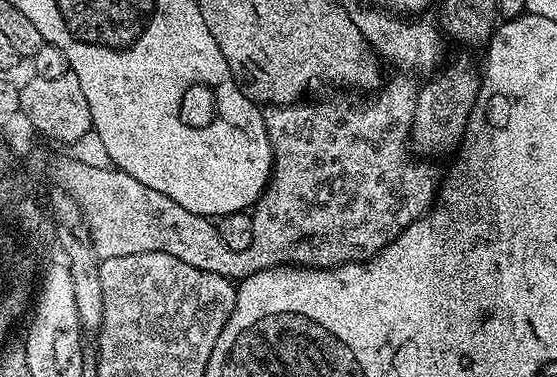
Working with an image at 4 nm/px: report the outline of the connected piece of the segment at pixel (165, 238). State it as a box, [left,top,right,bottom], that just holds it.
[58,73,436,281]

